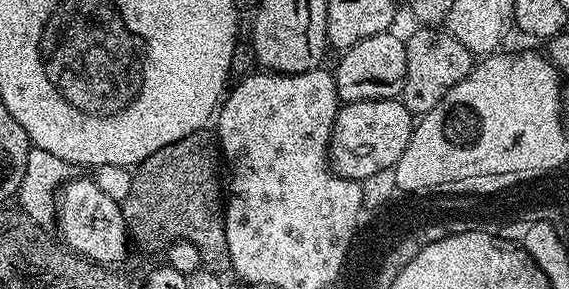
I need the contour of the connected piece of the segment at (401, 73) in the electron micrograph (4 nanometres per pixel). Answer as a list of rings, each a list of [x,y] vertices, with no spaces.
[[[390,33],[371,35],[351,48],[344,50],[341,62],[333,73],[337,95],[342,102],[392,101],[400,98],[403,83],[407,79],[407,51],[405,43]]]

